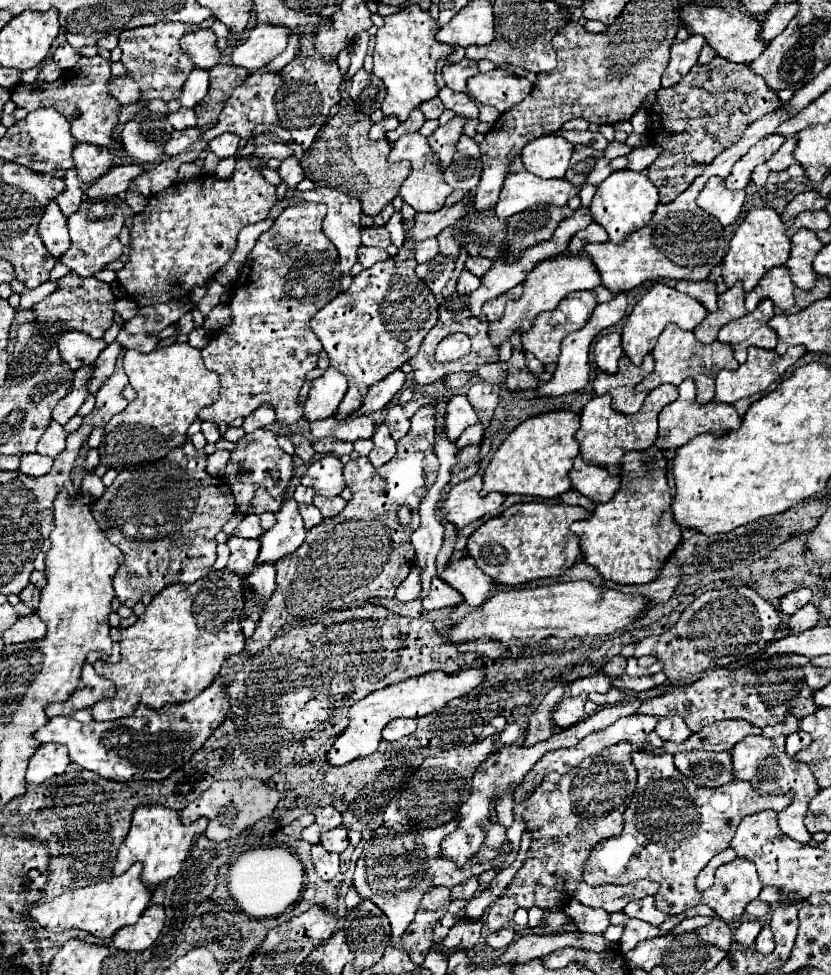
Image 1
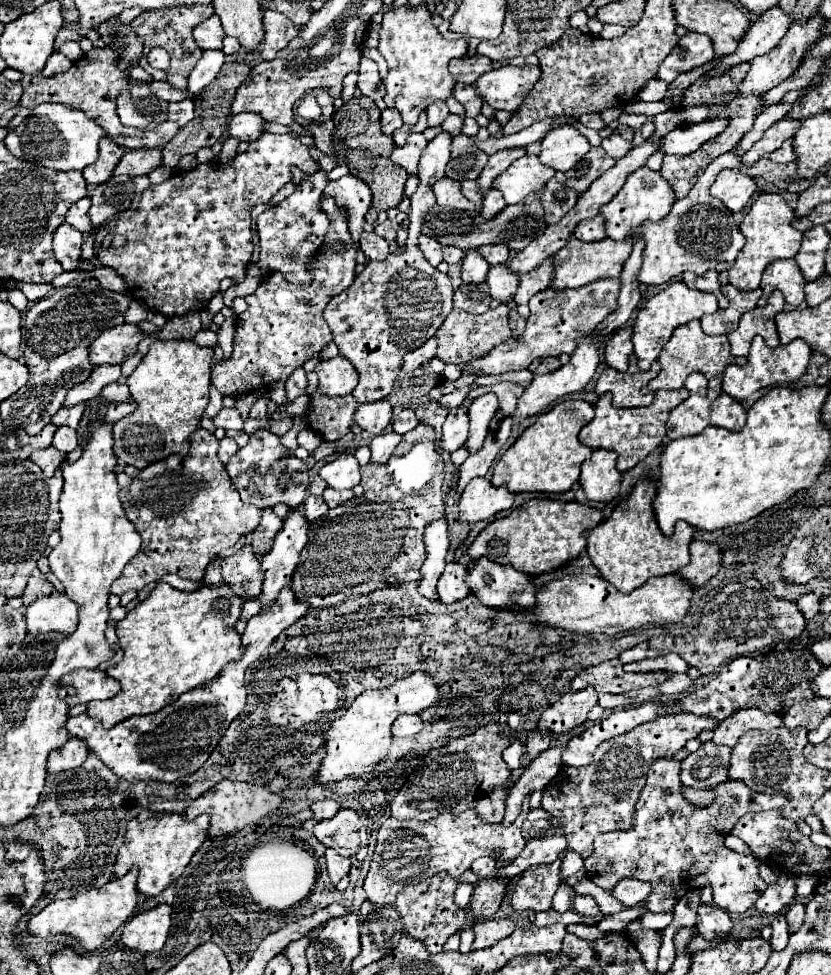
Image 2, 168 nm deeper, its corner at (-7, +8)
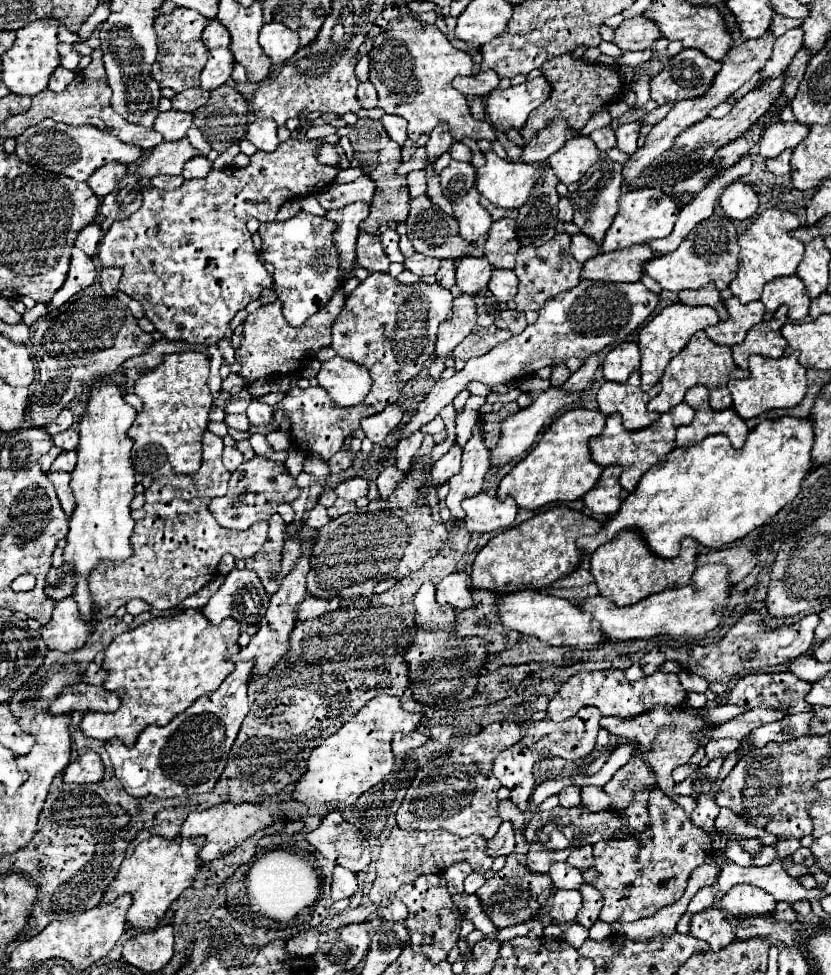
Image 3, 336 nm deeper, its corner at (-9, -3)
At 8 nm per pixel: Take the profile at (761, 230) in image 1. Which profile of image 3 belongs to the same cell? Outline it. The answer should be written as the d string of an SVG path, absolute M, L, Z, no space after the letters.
M766 209L764 213L758 215L758 219L748 227L744 235L738 237L740 249L740 269L736 279L730 283L730 291L734 297L738 297L742 303L750 303L760 299L762 287L772 281L774 277L784 277L784 275L794 275L798 263L804 257L804 243L796 241L790 231L798 229L800 221L794 213L790 211L780 211L780 209Z

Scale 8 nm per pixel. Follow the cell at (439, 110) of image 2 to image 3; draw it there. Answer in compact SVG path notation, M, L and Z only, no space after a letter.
M438 125L432 133L430 133L430 139L426 143L426 153L428 153L428 161L436 161L450 145L454 143L452 135L450 135L450 129L448 125Z

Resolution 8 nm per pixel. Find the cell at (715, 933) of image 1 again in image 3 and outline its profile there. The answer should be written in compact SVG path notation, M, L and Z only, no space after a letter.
M706 909L692 917L690 923L690 935L696 939L704 939L710 943L712 951L724 949L734 941L734 929L728 921L728 917L720 909Z

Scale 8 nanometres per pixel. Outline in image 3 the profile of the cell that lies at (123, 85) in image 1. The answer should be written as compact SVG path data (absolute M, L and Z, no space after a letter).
M188 89L182 93L176 93L172 97L172 109L174 111L196 111L198 107L202 107L206 103L206 97L210 97L210 93L200 91L200 89Z

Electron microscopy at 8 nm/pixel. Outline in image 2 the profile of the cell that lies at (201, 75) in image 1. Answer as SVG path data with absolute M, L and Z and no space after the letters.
M204 50L202 58L198 60L198 64L194 66L192 74L188 76L188 90L190 94L198 94L202 88L206 88L216 74L220 72L224 64L224 52L222 50Z

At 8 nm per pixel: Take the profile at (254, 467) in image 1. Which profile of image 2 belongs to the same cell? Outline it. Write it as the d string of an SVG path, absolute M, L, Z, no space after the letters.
M268 430L254 432L248 444L240 448L234 458L230 458L230 462L226 464L226 472L242 502L254 504L258 508L272 508L278 502L284 502L290 508L300 508L310 488L306 464L298 460L288 448L284 448L280 438Z

